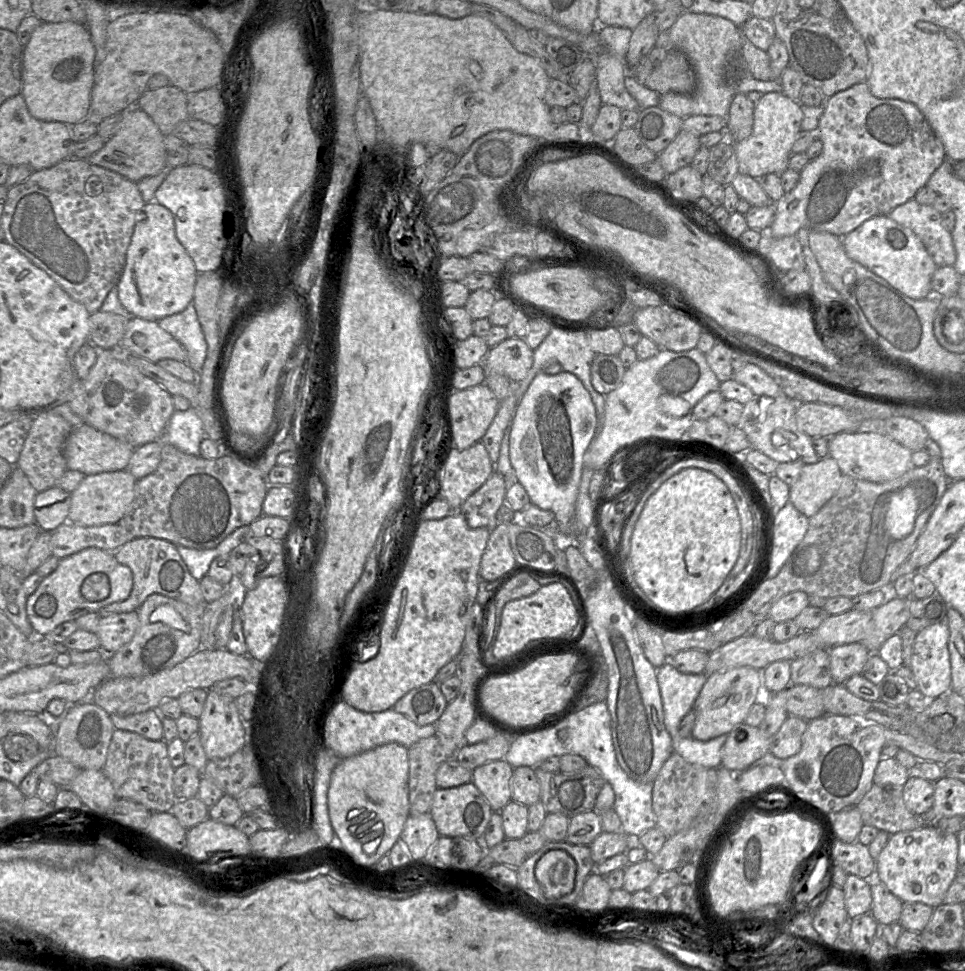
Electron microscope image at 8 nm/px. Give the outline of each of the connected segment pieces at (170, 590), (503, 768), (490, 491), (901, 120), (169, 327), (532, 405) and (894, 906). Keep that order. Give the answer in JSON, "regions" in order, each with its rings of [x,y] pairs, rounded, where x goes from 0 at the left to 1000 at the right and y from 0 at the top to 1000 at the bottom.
{"regions":[[[[141,553],[117,570],[123,580],[136,586],[137,609],[131,618],[113,622],[104,629],[94,631],[104,631],[106,634],[142,629],[158,612],[167,612],[198,624],[215,622],[208,610],[206,597],[197,591],[181,560],[160,553]]],[[[523,783],[505,785],[489,794],[489,806],[498,816],[511,836],[519,835],[530,824],[533,791]]],[[[512,484],[505,495],[483,514],[483,516],[478,520],[476,526],[469,527],[477,527],[482,532],[485,541],[488,544],[511,544],[514,541],[514,529],[518,522],[523,518],[524,506],[525,504],[523,492],[519,487]]],[[[897,83],[855,103],[846,142],[853,148],[850,160],[829,176],[823,195],[802,209],[803,222],[797,235],[801,245],[825,242],[830,235],[875,244],[895,228],[906,222],[920,221],[927,213],[946,205],[981,163],[977,148],[946,106],[927,101],[909,101],[903,97]]],[[[200,310],[187,322],[163,331],[194,363],[195,376],[205,385],[215,367],[215,353]]],[[[581,382],[576,386],[558,384],[537,414],[527,448],[527,472],[533,494],[546,506],[550,518],[563,525],[572,526],[581,550],[592,549],[597,515],[604,485],[604,470],[618,443],[618,421],[610,404],[593,384]]],[[[906,903],[904,905],[896,905],[896,906],[902,906],[902,913],[904,921],[904,931],[902,941],[905,943],[905,945],[910,950],[911,953],[918,953],[925,950],[932,950],[932,945],[936,935],[936,929],[926,921],[924,921],[921,918],[921,916],[917,912],[917,910],[914,909],[913,907],[906,905]]]]}

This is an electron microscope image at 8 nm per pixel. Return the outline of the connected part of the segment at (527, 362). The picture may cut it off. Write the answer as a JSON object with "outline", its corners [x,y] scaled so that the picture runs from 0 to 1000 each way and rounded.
{"outline":[[[524,348],[509,357],[498,373],[506,384],[516,384],[531,394],[542,391],[552,375],[552,360],[543,349]]]}

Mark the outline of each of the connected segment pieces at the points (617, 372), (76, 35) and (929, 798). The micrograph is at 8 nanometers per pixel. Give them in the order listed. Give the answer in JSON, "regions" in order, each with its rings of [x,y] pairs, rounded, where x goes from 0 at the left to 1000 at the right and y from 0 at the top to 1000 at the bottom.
{"regions":[[[[618,365],[612,374],[613,398],[627,408],[642,398],[648,382],[640,367]]],[[[44,23],[33,34],[23,57],[23,93],[30,116],[44,125],[60,125],[70,130],[93,120],[94,94],[97,88],[98,48],[86,24]]],[[[944,796],[936,809],[936,822],[940,833],[954,839],[966,833],[968,826],[968,806],[950,796]]]]}

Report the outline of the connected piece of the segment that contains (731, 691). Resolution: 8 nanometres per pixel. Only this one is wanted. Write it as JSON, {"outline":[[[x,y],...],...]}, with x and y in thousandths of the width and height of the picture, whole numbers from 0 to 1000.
{"outline":[[[770,686],[735,695],[719,724],[721,740],[716,758],[725,763],[734,763],[754,756],[762,748],[771,745],[777,729],[790,717],[789,690]]]}

